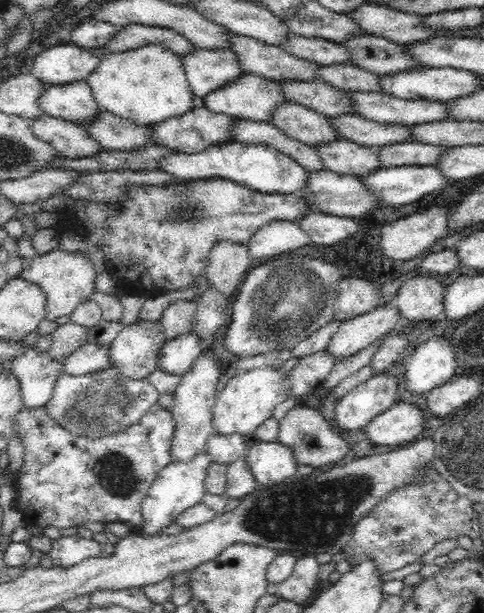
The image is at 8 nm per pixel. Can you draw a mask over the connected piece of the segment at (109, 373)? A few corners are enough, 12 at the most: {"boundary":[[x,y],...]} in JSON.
{"boundary":[[109,366],[57,376],[43,407],[74,436],[135,425],[160,394]]}

